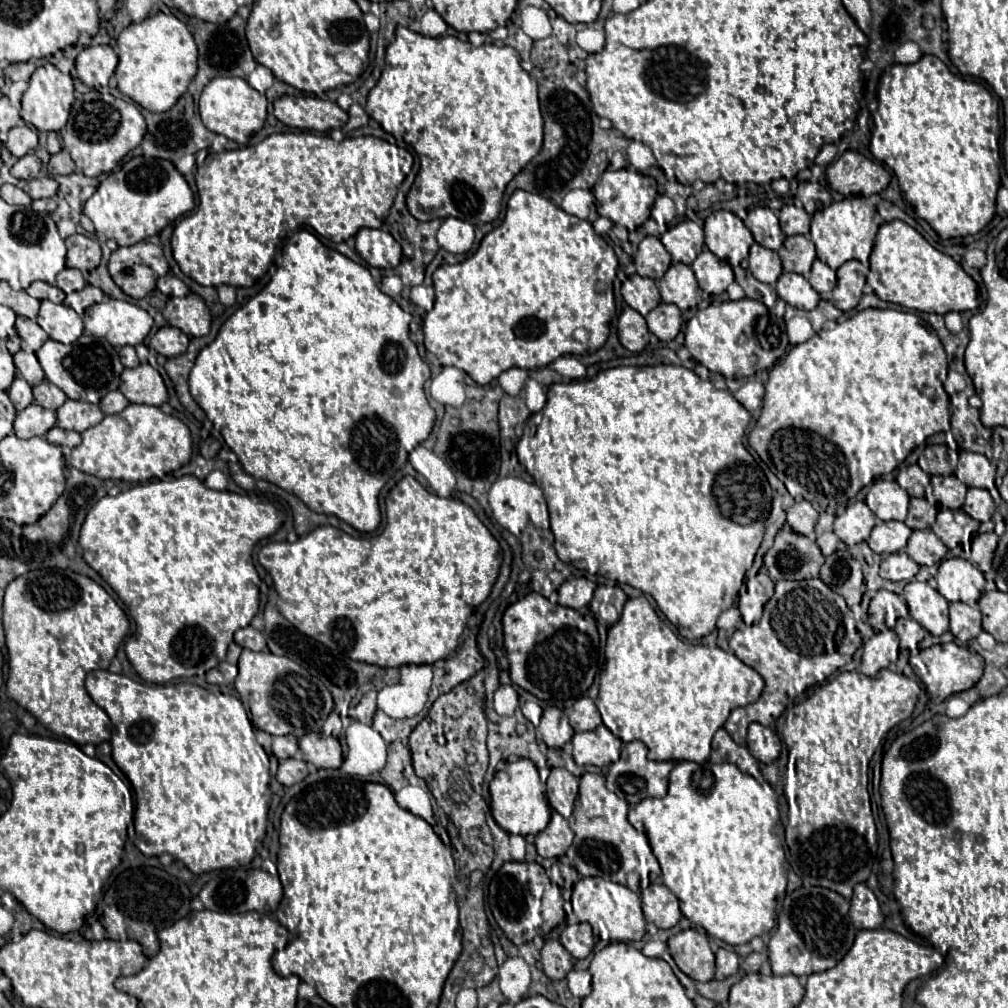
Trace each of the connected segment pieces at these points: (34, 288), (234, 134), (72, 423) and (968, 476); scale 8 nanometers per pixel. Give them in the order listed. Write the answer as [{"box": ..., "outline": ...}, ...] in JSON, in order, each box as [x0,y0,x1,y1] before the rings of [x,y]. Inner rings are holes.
[{"box":[27,282,65,304],"outline":[[[33,282],[27,288],[27,294],[37,298],[37,300],[51,300],[51,302],[57,302],[57,304],[61,304],[65,300],[65,292],[59,290],[57,286],[53,286],[53,284],[47,284],[47,282]]]},{"box":[199,76,267,144],"outline":[[[217,76],[201,92],[199,114],[201,114],[203,124],[211,132],[223,134],[225,138],[229,138],[237,144],[247,144],[251,140],[251,136],[257,134],[265,124],[267,98],[263,94],[259,94],[255,88],[251,88],[243,78]]]},{"box":[57,400,103,432],"outline":[[[67,400],[57,410],[57,426],[63,430],[75,430],[83,432],[91,426],[97,426],[103,420],[103,412],[97,404],[79,402],[79,400]]]},{"box":[955,450,1003,506],"outline":[[[961,450],[955,476],[967,486],[989,490],[995,498],[995,504],[997,506],[1003,504],[997,494],[997,488],[995,488],[995,466],[983,454]]]}]

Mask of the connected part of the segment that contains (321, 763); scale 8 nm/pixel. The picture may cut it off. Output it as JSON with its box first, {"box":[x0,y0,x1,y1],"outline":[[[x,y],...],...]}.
{"box":[299,732,343,768],"outline":[[[317,732],[305,734],[299,740],[299,750],[301,750],[301,758],[313,764],[315,768],[339,768],[343,762],[341,744],[333,736],[325,736]]]}

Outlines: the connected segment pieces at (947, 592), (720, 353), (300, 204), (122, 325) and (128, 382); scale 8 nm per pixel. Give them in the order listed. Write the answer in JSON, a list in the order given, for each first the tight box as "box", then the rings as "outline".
[{"box":[935,558,985,606],"outline":[[[963,558],[941,560],[935,580],[937,580],[937,590],[949,602],[965,602],[969,606],[977,606],[985,590],[983,572],[979,572],[971,562]]]},{"box":[685,300,789,378],"outline":[[[737,300],[711,304],[699,310],[685,326],[685,348],[691,356],[725,378],[747,378],[755,376],[757,362],[759,370],[771,368],[789,348],[785,322],[769,312],[763,302],[757,300]]]},{"box":[173,132,413,288],"outline":[[[313,132],[271,134],[257,146],[211,152],[195,174],[199,206],[173,230],[173,258],[181,272],[201,286],[217,288],[229,284],[249,288],[265,276],[289,230],[311,228],[323,238],[345,242],[361,228],[381,228],[389,216],[397,186],[410,173],[412,165],[413,157],[406,149],[385,140],[363,136],[345,138],[337,144],[329,136]]]},{"box":[83,298,153,346],"outline":[[[113,298],[87,308],[83,322],[85,334],[105,338],[113,346],[137,346],[153,326],[153,318],[143,308]]]},{"box":[119,364,169,406],"outline":[[[139,364],[137,368],[125,368],[121,374],[119,390],[133,404],[161,406],[169,400],[161,374],[149,364]]]}]

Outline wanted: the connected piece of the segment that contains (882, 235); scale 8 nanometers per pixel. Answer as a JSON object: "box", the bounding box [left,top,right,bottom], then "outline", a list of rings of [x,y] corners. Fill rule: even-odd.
{"box":[867,220,979,314],"outline":[[[901,220],[887,222],[879,228],[871,252],[871,272],[867,274],[867,284],[881,300],[919,312],[947,314],[975,310],[979,306],[977,284],[969,274],[965,274],[961,264],[935,250],[915,228]]]}

